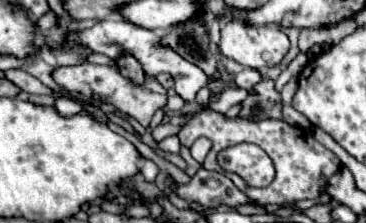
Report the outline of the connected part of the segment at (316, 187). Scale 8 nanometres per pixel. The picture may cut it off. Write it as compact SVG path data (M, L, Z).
M201 109L199 113L195 113L191 117L191 121L187 123L187 127L181 127L181 131L177 133L179 141L183 147L191 147L195 143L195 139L199 137L207 137L211 139L213 147L209 151L209 157L205 159L205 169L209 171L217 171L221 173L223 169L217 165L217 153L221 149L239 145L239 143L255 143L259 145L273 161L275 165L275 179L271 181L269 189L255 189L243 183L243 179L239 179L235 173L227 173L227 177L237 185L237 189L241 189L253 203L257 205L267 205L267 203L293 203L299 199L317 199L321 195L321 191L327 187L327 181L331 175L335 175L341 169L341 161L337 159L335 153L331 153L329 149L323 149L323 145L315 143L307 143L305 139L305 131L301 127L293 127L281 119L243 119L243 117L225 117L223 113L217 113L213 109Z

